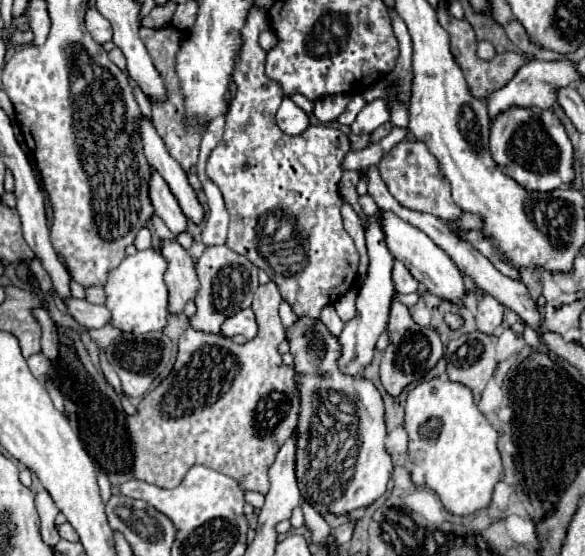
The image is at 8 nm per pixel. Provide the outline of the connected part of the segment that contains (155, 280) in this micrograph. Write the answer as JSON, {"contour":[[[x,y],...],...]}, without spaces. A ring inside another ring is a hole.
{"contour":[[[142,250],[134,256],[126,256],[118,268],[108,274],[104,284],[106,292],[106,308],[110,310],[110,326],[120,332],[134,332],[146,334],[156,332],[166,326],[168,316],[168,290],[164,284],[166,260],[156,250]]]}

